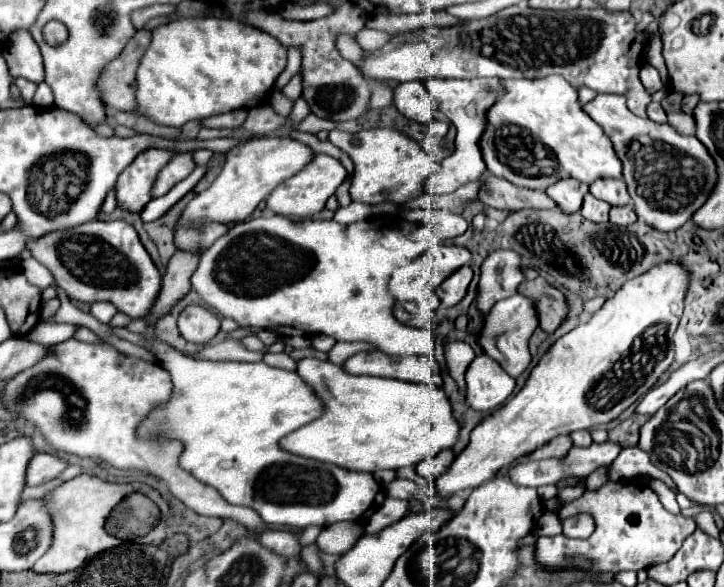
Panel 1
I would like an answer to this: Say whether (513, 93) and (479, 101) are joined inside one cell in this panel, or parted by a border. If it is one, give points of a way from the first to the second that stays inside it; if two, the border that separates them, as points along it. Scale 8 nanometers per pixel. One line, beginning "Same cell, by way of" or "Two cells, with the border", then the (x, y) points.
Two cells, with the border (487, 172), (479, 142), (485, 129), (486, 111), (494, 104), (494, 101), (502, 92), (502, 81)

